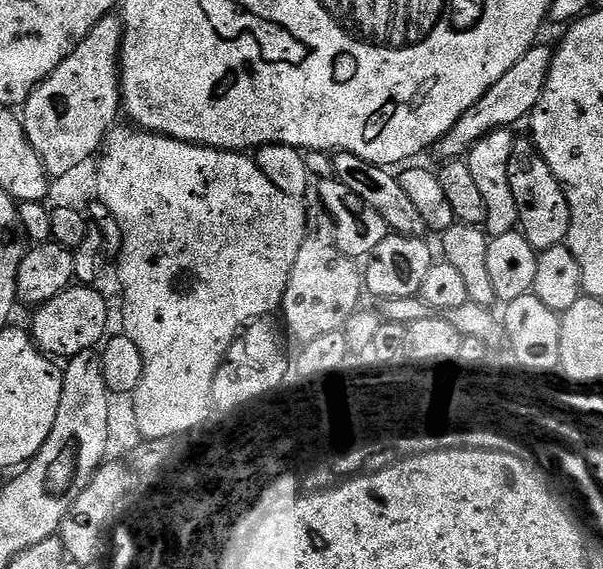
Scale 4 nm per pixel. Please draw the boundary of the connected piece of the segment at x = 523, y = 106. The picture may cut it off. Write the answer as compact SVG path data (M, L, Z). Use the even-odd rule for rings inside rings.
M540 42L526 54L522 54L522 58L514 62L511 70L502 74L502 78L494 82L490 91L474 107L466 110L466 114L458 118L458 122L440 141L438 151L444 155L444 158L463 157L468 149L477 144L487 132L495 132L498 128L511 129L512 124L518 123L519 120L527 121L546 86L546 78L552 65L552 53L551 47L547 48L543 42Z

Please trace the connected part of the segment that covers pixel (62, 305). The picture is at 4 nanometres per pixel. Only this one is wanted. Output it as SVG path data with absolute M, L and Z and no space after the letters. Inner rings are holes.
M69 286L67 290L59 292L33 311L36 313L32 316L30 335L39 344L40 351L56 358L60 358L65 352L65 357L71 358L95 349L105 339L104 331L108 328L108 300L98 289L96 286Z

